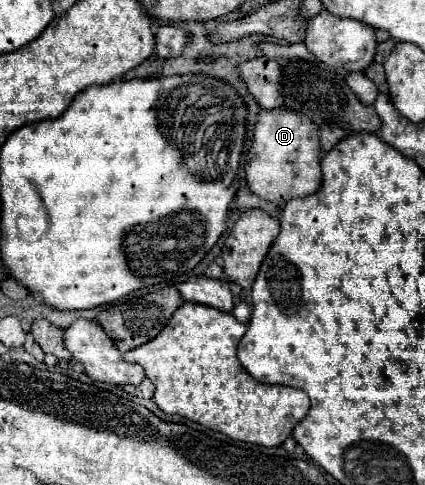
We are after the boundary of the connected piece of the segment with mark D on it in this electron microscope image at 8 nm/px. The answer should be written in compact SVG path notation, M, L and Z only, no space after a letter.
M287 108L263 110L259 112L253 130L255 130L253 144L245 152L247 156L245 178L253 194L283 206L287 200L309 196L319 188L321 182L319 130L307 116Z

